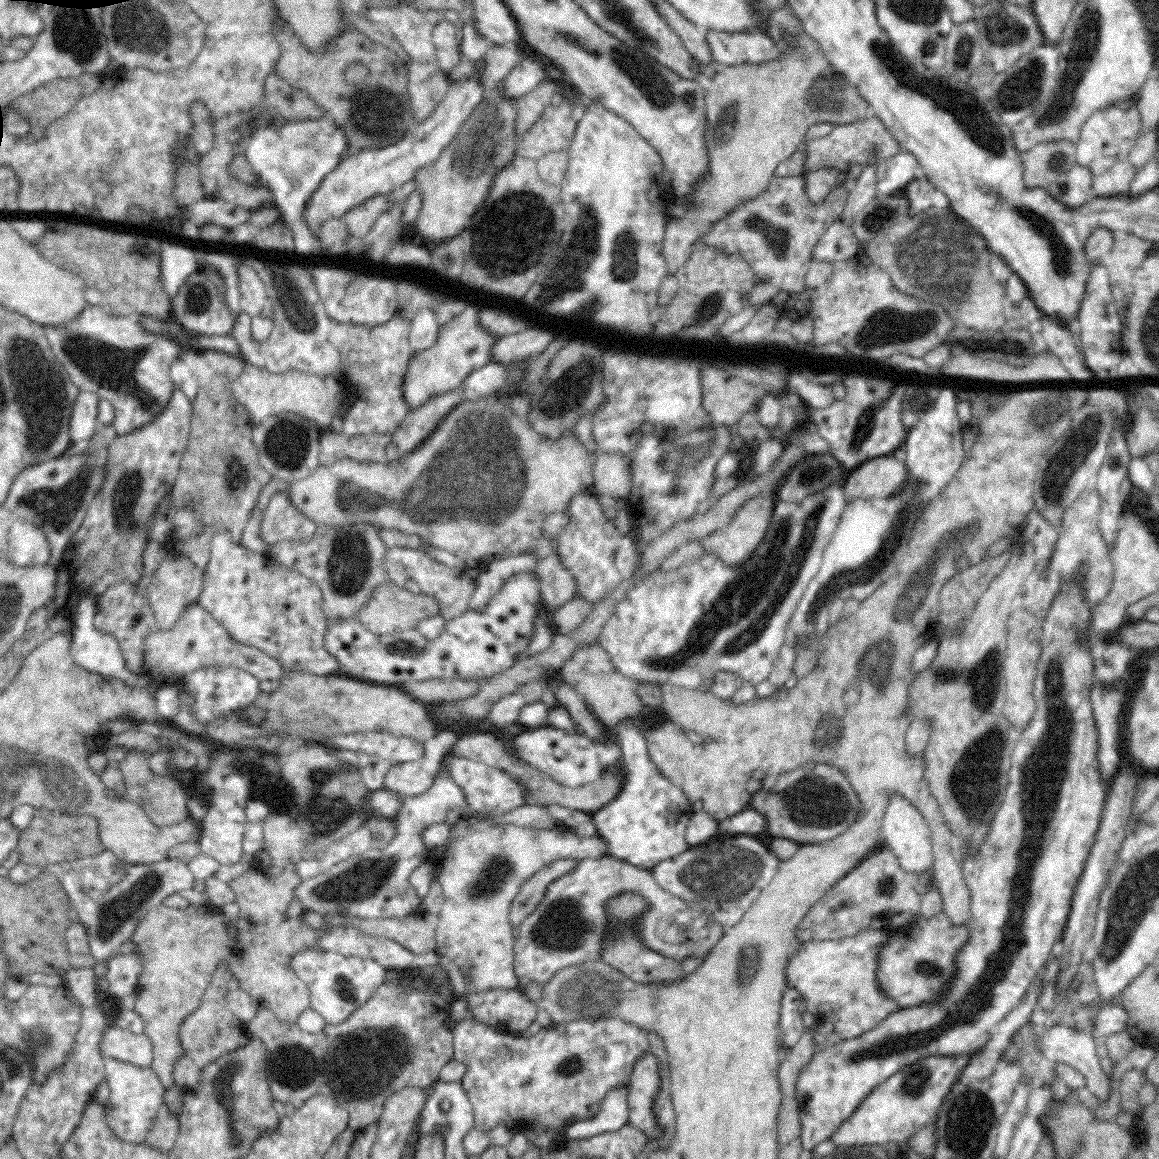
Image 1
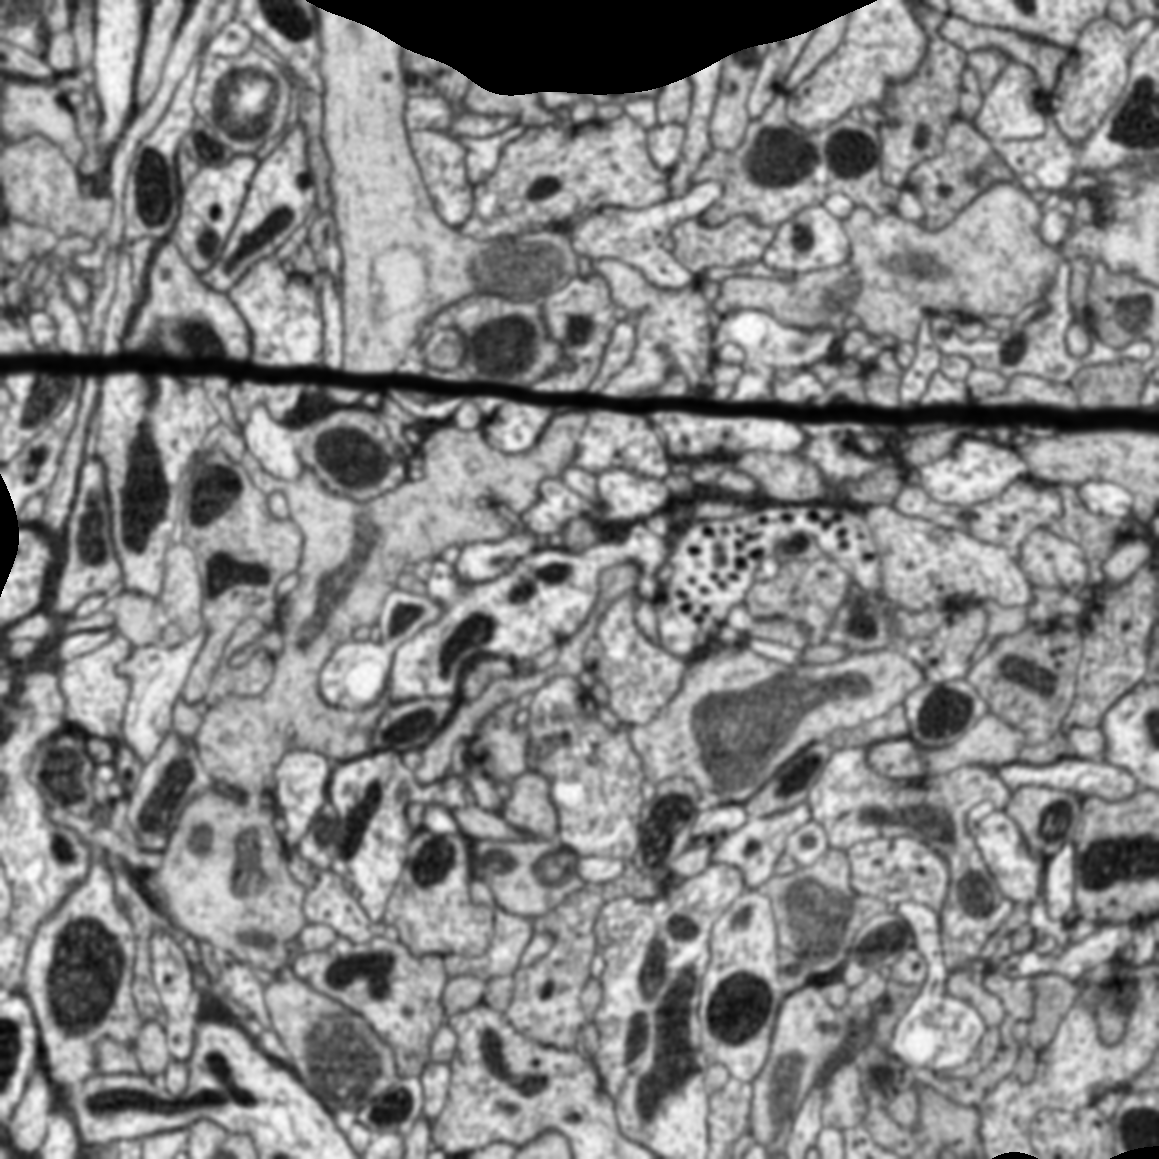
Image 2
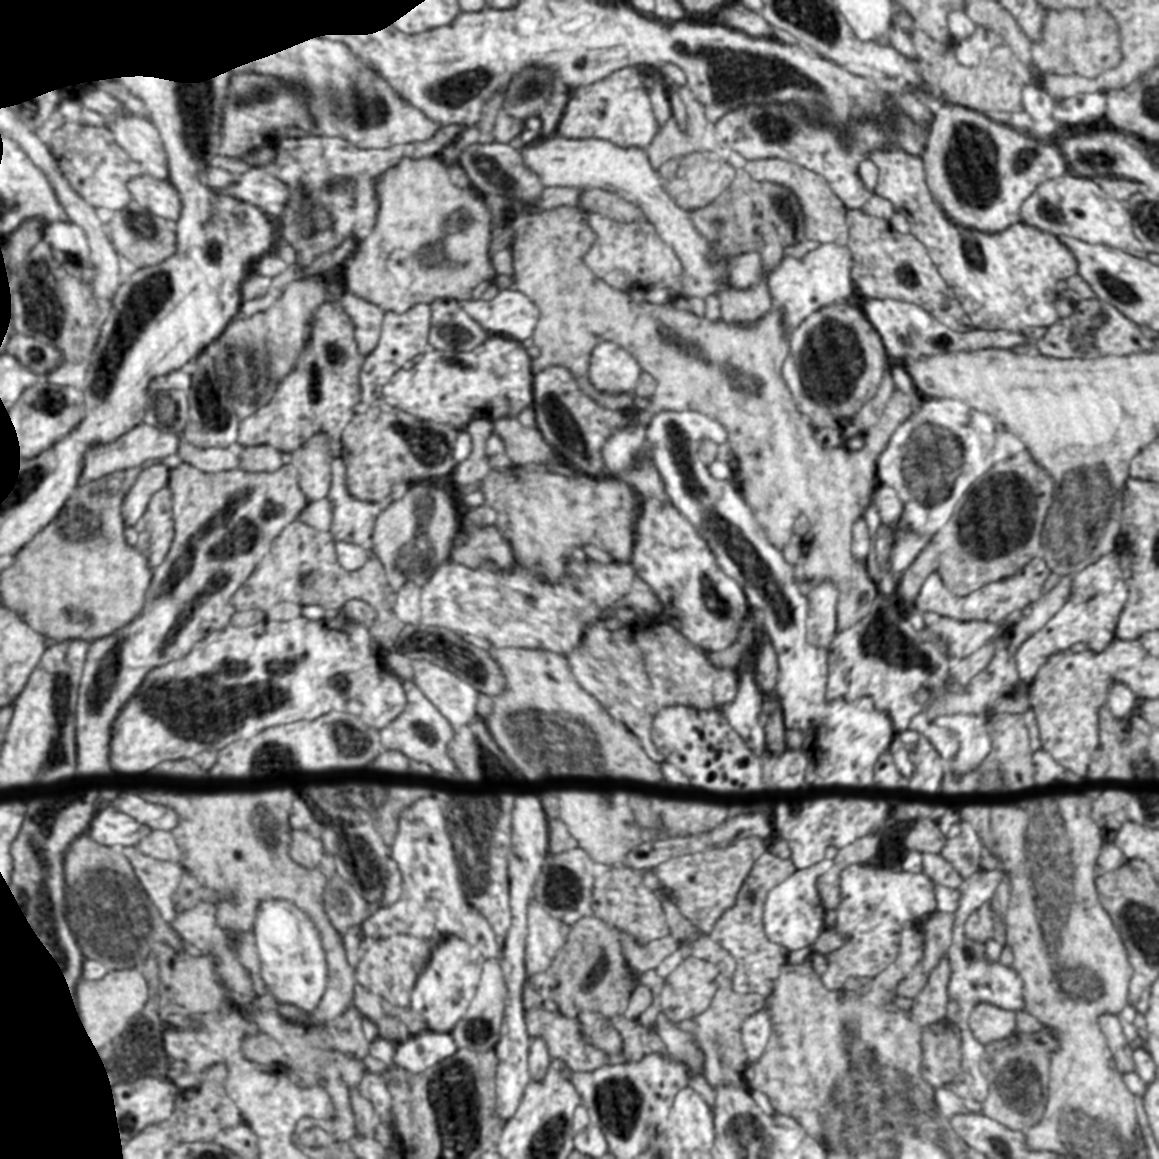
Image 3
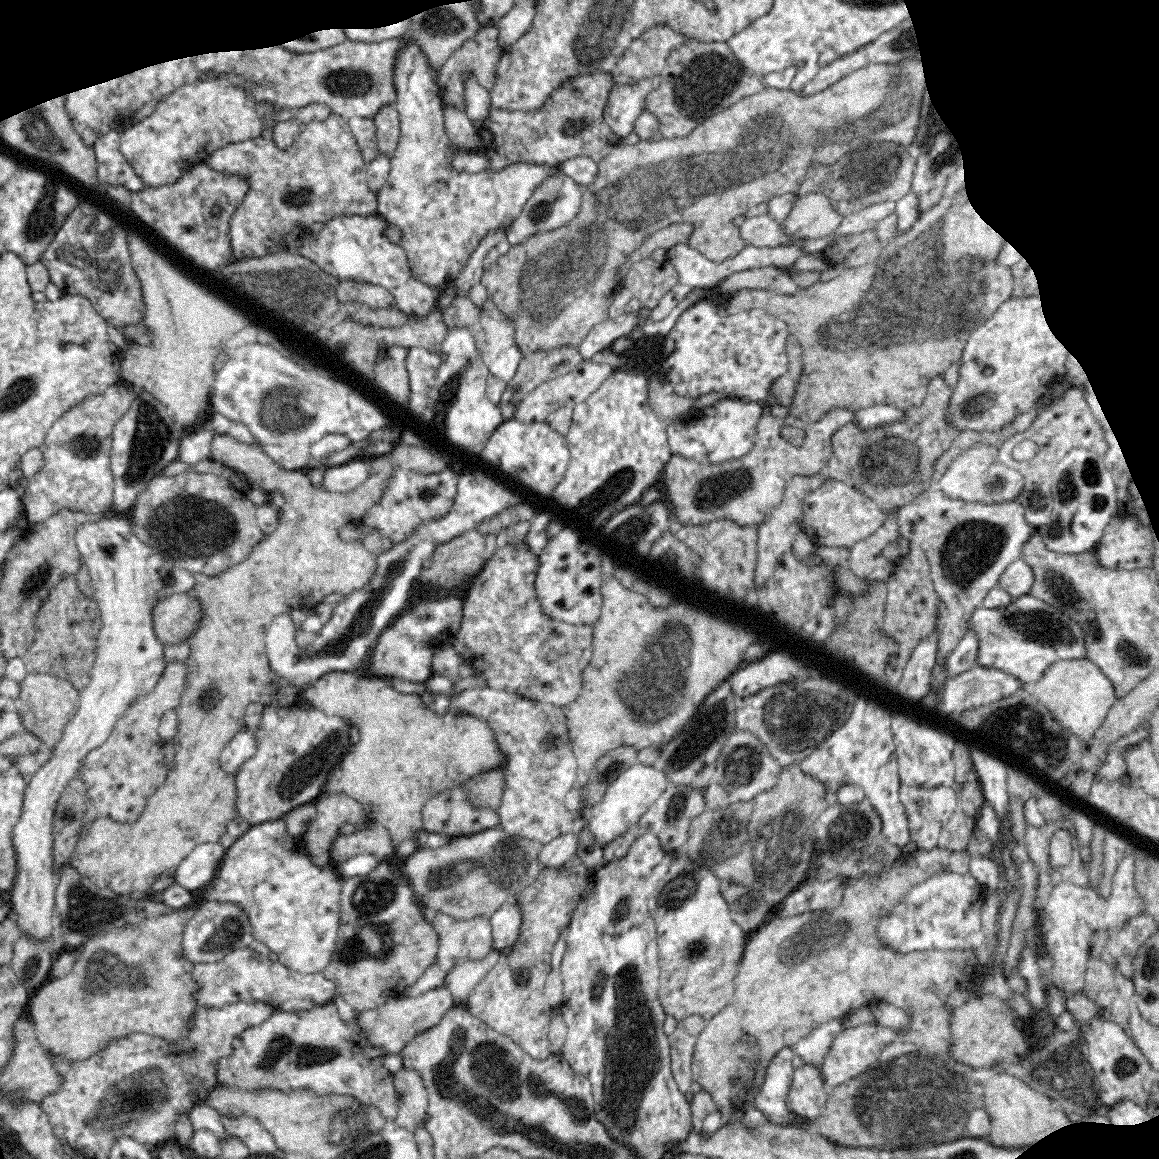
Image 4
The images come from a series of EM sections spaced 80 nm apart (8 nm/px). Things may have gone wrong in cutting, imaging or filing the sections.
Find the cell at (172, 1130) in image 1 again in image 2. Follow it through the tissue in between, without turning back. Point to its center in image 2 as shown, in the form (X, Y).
(986, 63)

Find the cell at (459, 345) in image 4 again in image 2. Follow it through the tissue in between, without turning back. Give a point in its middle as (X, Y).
(615, 436)

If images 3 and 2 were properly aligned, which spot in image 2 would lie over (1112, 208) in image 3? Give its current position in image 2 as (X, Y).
(204, 189)

